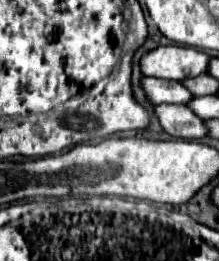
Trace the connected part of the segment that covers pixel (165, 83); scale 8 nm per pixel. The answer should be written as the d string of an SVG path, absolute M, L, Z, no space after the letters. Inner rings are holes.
M142 76L140 84L142 84L142 90L144 90L146 98L152 104L162 104L162 102L168 102L168 104L186 104L188 98L192 98L192 94L180 82Z

